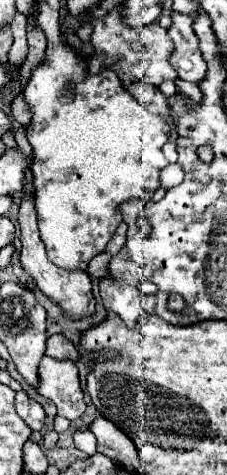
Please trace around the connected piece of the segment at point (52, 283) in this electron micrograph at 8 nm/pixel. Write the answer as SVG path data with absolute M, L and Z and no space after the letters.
M23 193L21 209L19 209L19 225L21 225L21 265L27 269L27 273L37 281L37 287L49 295L55 303L63 307L63 311L71 319L81 319L85 315L91 315L95 311L95 297L91 291L91 279L83 269L59 269L55 267L45 253L43 241L39 237L37 227L37 215L35 215L35 193Z

